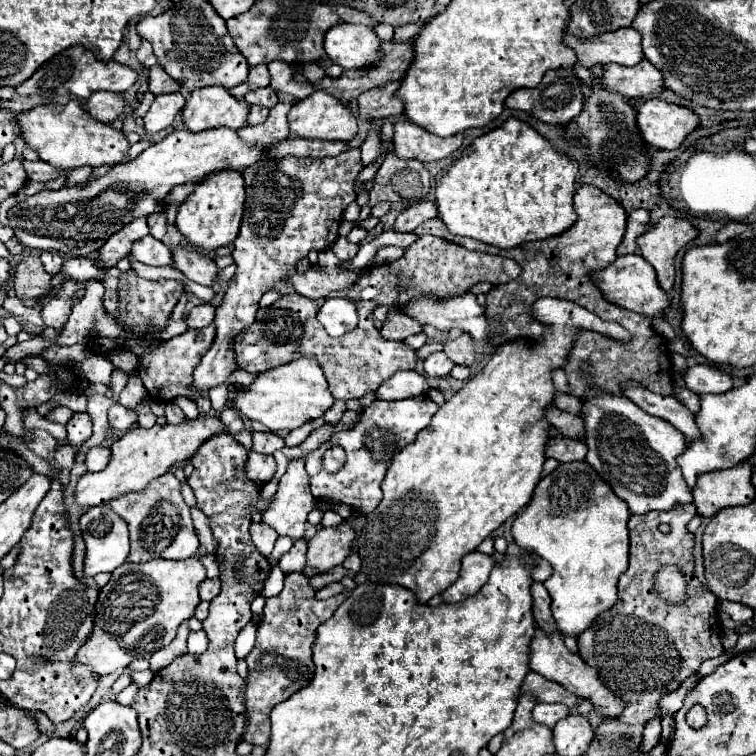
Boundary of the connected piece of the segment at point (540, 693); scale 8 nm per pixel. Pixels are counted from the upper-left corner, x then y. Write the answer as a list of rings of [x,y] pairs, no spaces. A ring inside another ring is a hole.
[[[531,671],[521,687],[521,693],[533,693],[539,703],[563,703],[569,709],[577,705],[577,695],[567,691],[563,685],[545,679],[543,675]]]

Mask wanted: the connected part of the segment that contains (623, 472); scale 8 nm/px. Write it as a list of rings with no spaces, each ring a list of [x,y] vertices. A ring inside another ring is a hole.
[[[595,389],[595,395],[589,395],[583,401],[583,419],[585,419],[585,429],[587,429],[587,457],[585,461],[595,467],[595,471],[611,485],[611,489],[615,491],[615,495],[619,495],[627,505],[631,513],[647,513],[647,511],[669,511],[673,509],[677,503],[691,503],[693,495],[691,489],[687,487],[679,465],[675,463],[679,451],[683,451],[683,447],[687,447],[687,441],[683,437],[683,433],[679,433],[675,427],[671,427],[671,423],[653,417],[649,413],[645,413],[641,407],[637,407],[631,399],[627,397],[615,397],[615,395],[601,395]]]

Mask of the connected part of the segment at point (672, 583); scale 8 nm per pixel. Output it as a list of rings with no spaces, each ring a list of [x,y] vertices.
[[[667,565],[655,573],[653,591],[667,603],[679,605],[687,599],[687,581],[679,567]]]

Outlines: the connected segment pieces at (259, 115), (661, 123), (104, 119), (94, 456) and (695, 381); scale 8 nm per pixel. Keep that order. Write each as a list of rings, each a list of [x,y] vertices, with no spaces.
[[[251,105],[251,113],[249,113],[249,125],[259,125],[267,119],[267,109],[265,107],[259,107],[259,105]]]
[[[647,99],[643,105],[639,105],[637,107],[637,123],[639,123],[639,129],[645,137],[645,141],[659,149],[679,149],[683,145],[685,137],[691,135],[701,125],[699,115],[693,113],[691,109],[661,101],[661,99]]]
[[[95,91],[87,101],[87,111],[101,123],[113,123],[125,111],[125,99],[121,93]]]
[[[109,445],[91,447],[87,453],[87,469],[89,471],[103,471],[103,467],[107,467],[109,461],[111,461],[111,447]]]
[[[693,365],[685,373],[685,383],[695,393],[725,393],[733,389],[733,377],[715,365]]]

